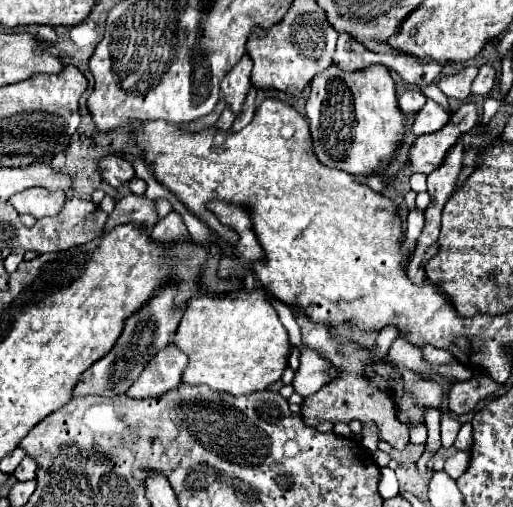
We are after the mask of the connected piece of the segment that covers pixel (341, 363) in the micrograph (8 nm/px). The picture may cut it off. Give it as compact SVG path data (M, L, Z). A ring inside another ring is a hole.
M301 310L295 312L295 320L301 326L303 342L307 342L307 346L315 348L319 354L325 354L325 358L329 358L339 370L339 378L325 384L313 396L305 398L305 404L301 406L303 422L307 422L307 426L315 426L315 424L325 422L325 420L329 420L333 424L335 422L347 422L349 424L351 420L359 420L361 424L373 422L377 426L379 440L391 444L395 450L403 450L409 442L409 430L407 430L407 426L397 422L395 406L391 406L391 394L387 394L387 390L373 388L371 382L367 382L367 378L365 378L365 366L367 366L367 360L369 360L369 350L361 350L357 346L339 346L335 340L331 340L329 326L321 326L321 324L311 322Z

